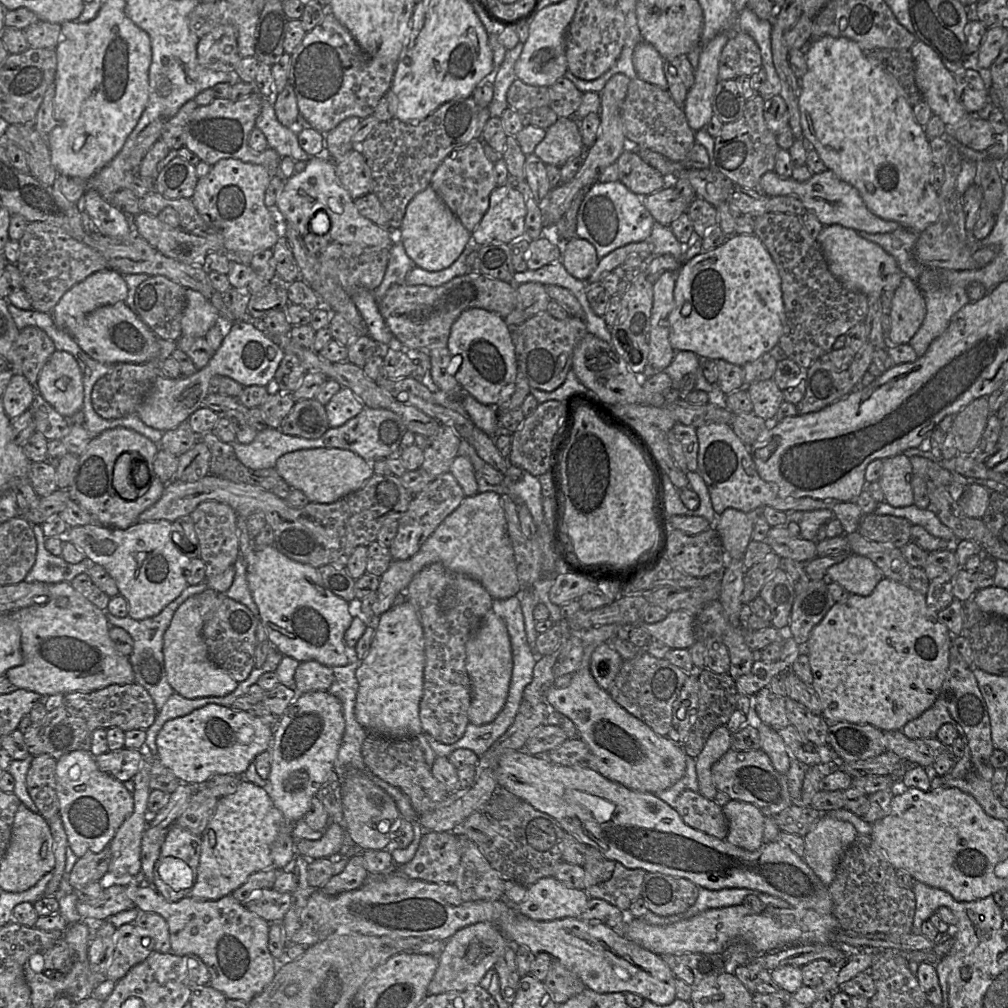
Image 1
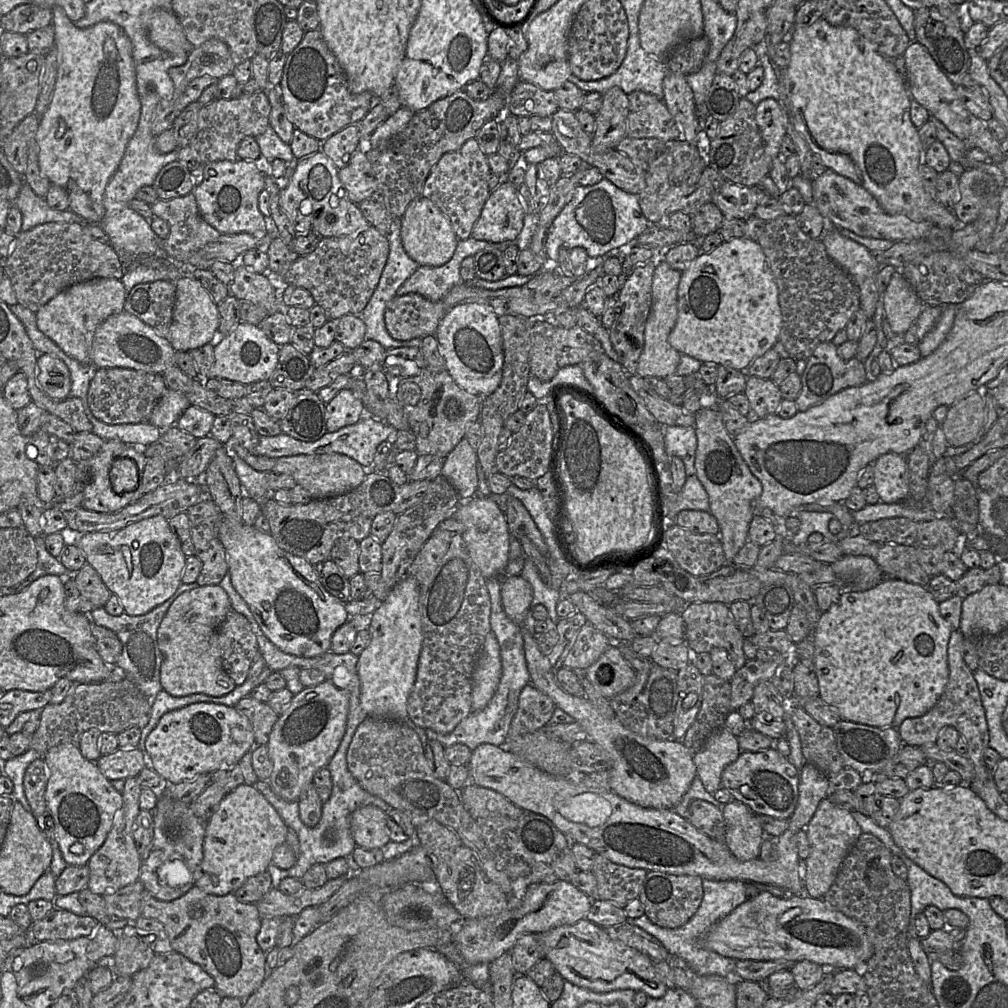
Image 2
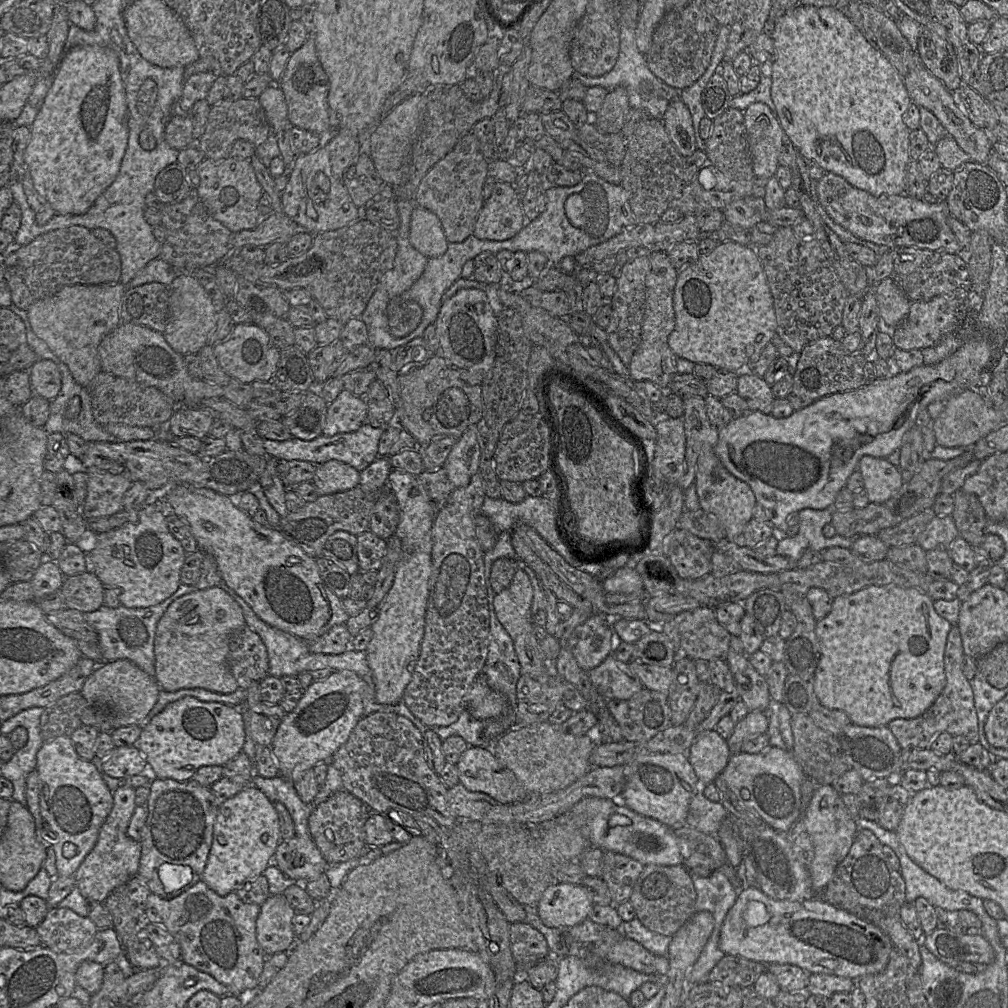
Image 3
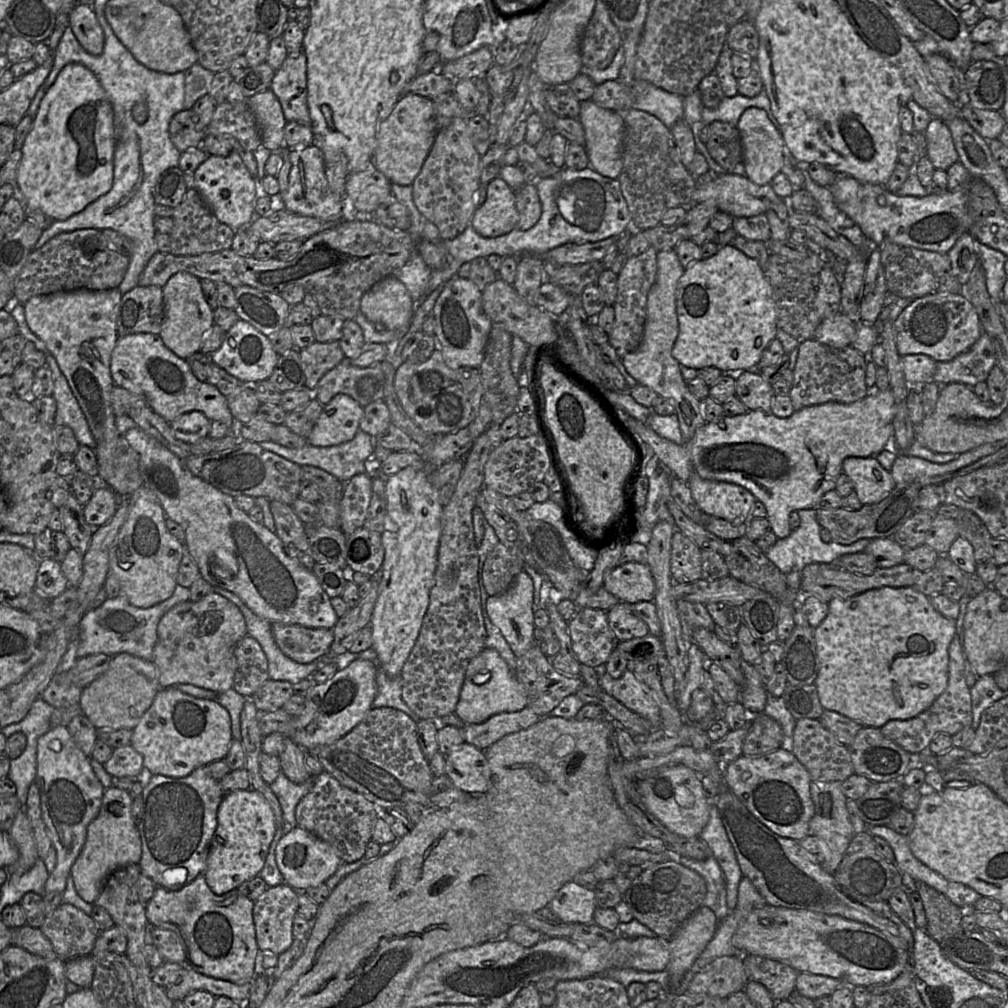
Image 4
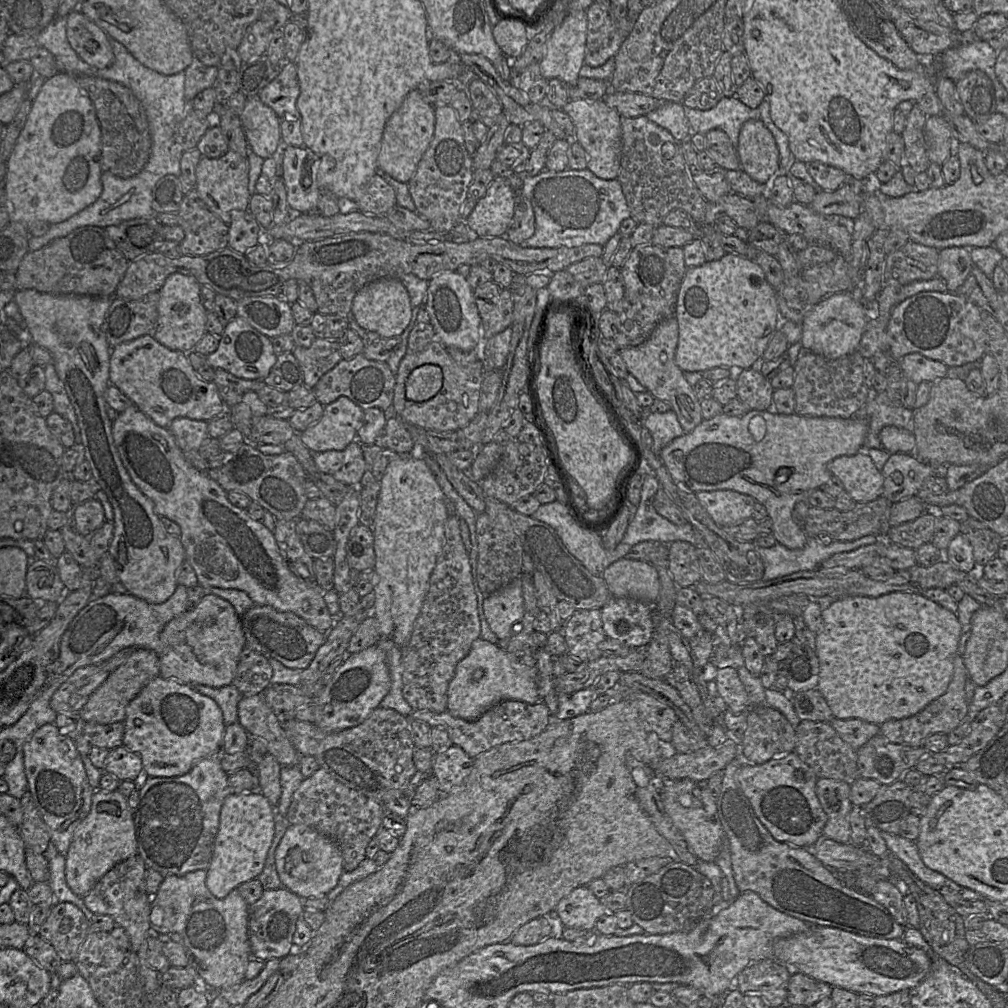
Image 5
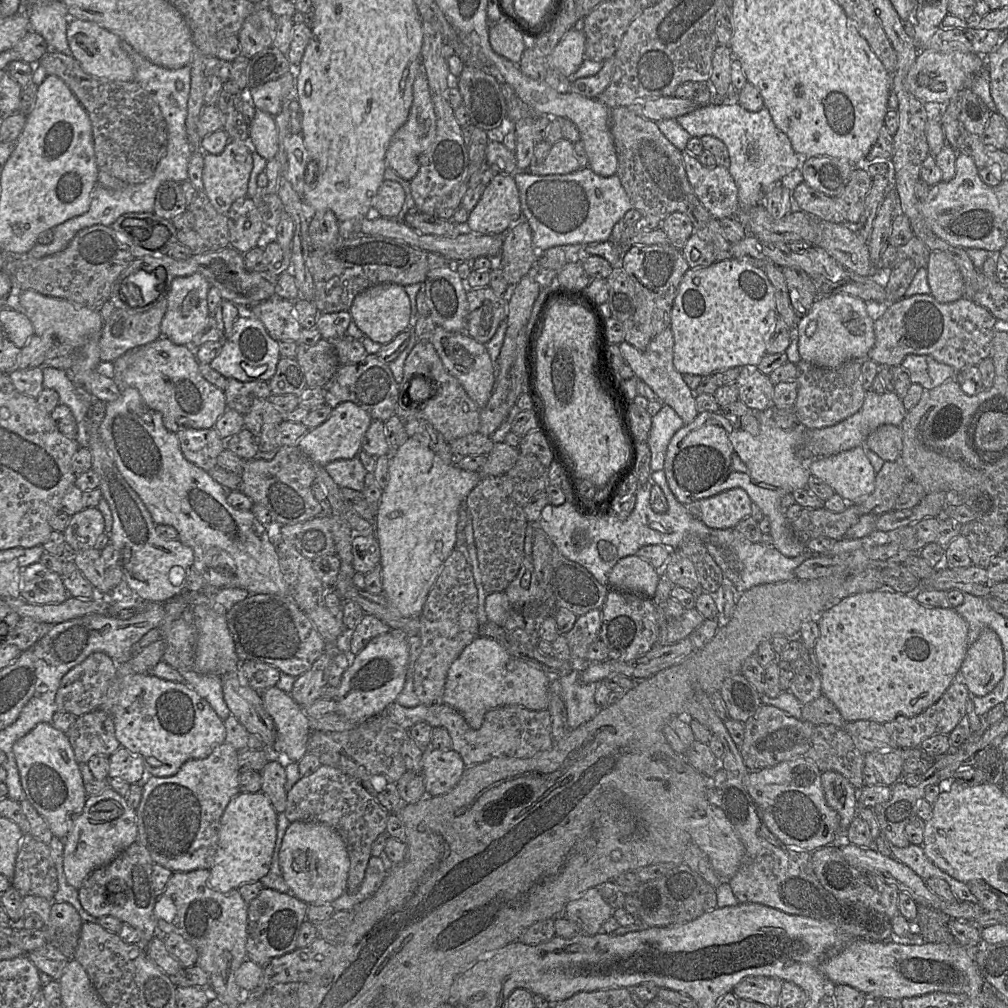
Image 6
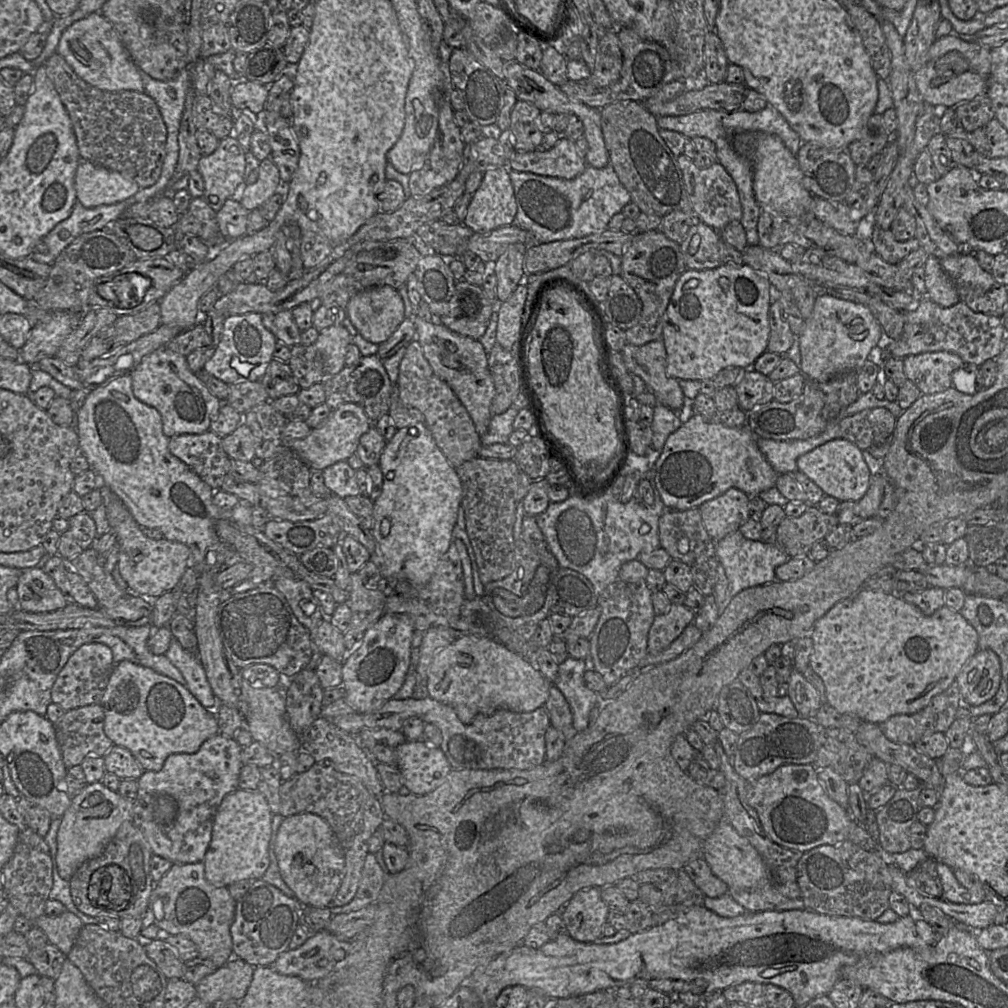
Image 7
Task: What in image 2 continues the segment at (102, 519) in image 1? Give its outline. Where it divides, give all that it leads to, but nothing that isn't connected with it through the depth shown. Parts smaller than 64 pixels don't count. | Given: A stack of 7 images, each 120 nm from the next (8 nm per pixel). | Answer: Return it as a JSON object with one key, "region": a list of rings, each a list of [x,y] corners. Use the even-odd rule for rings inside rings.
{"region":[[[106,440],[94,456],[76,463],[76,482],[80,483],[83,488],[82,507],[100,513],[114,513],[136,502],[145,495],[143,486],[141,485],[141,477],[144,472],[146,460],[147,458],[143,453],[142,447],[126,444],[119,440]],[[116,458],[130,458],[135,461],[139,477],[139,485],[136,490],[122,494],[114,492],[109,474],[112,463]]]}

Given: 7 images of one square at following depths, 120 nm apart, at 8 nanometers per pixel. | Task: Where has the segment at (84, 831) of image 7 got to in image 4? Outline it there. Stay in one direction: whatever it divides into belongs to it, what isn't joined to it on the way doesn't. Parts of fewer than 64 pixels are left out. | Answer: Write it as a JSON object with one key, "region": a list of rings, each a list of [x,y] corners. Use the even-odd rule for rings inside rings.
{"region":[[[115,787],[105,789],[100,812],[87,827],[85,844],[71,867],[70,877],[77,894],[90,904],[99,897],[106,879],[112,872],[120,867],[140,862],[141,838],[132,815],[132,801],[126,790]],[[114,801],[122,805],[119,814],[112,814],[108,810],[109,804]]]}

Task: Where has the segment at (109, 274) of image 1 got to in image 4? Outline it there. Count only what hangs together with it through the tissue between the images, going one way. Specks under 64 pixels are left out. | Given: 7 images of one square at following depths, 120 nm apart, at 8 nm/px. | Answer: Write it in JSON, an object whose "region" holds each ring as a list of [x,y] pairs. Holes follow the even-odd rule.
{"region":[[[79,288],[33,296],[23,304],[28,328],[55,358],[86,418],[95,441],[97,464],[99,460],[113,460],[124,452],[125,439],[117,430],[111,404],[114,383],[110,373],[111,354],[118,339],[116,320],[122,295],[118,288]]]}

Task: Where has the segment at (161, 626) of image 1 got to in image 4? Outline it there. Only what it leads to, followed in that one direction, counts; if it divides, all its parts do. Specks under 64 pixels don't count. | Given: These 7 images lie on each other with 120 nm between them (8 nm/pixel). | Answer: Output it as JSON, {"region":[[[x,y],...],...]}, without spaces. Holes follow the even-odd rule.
{"region":[[[178,585],[167,600],[150,608],[135,607],[124,595],[106,599],[99,607],[87,611],[76,629],[76,638],[70,642],[68,659],[93,654],[115,655],[125,652],[143,660],[153,662],[153,651],[157,643],[157,628],[161,618],[175,605],[190,600],[190,589]]]}

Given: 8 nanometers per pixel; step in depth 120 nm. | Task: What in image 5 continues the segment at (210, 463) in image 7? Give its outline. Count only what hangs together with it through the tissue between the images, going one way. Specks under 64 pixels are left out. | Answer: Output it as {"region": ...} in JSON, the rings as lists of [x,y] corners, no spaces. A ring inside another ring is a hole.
{"region":[[[175,418],[168,430],[174,436],[179,448],[185,452],[198,450],[209,438],[208,422],[189,418]]]}

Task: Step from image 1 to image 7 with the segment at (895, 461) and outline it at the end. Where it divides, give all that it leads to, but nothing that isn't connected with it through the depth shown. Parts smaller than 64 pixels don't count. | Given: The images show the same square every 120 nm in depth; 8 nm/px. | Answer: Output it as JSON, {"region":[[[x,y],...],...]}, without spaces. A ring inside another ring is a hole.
{"region":[[[834,439],[797,459],[797,470],[805,474],[825,495],[840,502],[861,499],[870,487],[871,473],[865,462],[862,450],[845,439]]]}

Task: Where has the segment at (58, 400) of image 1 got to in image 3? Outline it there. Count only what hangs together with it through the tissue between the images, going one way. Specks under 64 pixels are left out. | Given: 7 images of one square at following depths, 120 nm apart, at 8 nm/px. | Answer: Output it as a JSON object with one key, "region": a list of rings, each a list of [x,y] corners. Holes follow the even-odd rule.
{"region":[[[37,360],[29,370],[34,395],[53,400],[61,390],[62,376],[57,365],[51,360]]]}

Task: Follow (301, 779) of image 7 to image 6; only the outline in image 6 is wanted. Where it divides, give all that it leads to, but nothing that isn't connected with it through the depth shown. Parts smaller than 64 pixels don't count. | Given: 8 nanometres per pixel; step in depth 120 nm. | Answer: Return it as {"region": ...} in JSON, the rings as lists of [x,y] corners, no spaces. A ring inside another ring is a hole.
{"region":[[[321,764],[313,773],[301,777],[287,792],[283,813],[289,822],[317,821],[330,825],[340,834],[349,857],[346,892],[355,891],[364,878],[373,842],[386,833],[387,810],[359,781],[336,768]]]}

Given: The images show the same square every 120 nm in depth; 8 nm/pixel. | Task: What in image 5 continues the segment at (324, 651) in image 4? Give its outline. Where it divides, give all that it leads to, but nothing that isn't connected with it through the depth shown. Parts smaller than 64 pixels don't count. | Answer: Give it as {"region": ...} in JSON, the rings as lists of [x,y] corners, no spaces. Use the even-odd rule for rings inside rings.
{"region":[[[253,605],[241,617],[241,624],[246,639],[246,646],[264,655],[273,658],[290,669],[306,669],[314,659],[319,648],[326,642],[327,633],[323,633],[309,625],[305,620],[292,612],[280,612],[271,606]]]}

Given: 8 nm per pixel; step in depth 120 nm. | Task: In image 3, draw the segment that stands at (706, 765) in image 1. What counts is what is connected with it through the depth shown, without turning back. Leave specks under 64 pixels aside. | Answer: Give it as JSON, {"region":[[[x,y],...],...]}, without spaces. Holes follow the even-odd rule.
{"region":[[[709,730],[694,739],[686,754],[700,786],[706,786],[723,772],[732,752],[726,740],[715,730]]]}

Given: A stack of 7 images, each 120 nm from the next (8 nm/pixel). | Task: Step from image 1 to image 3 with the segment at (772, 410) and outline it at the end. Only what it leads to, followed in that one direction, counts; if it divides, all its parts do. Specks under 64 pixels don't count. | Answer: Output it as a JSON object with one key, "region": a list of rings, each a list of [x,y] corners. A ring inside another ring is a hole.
{"region":[[[744,374],[738,378],[736,393],[745,401],[748,411],[771,414],[775,397],[772,386],[754,374]]]}

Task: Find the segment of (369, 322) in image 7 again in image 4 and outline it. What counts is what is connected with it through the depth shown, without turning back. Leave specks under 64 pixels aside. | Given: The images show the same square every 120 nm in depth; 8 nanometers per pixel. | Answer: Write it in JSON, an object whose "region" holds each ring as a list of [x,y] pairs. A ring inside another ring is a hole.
{"region":[[[388,276],[364,293],[360,312],[373,324],[404,332],[413,317],[413,301],[405,285],[397,277]]]}

